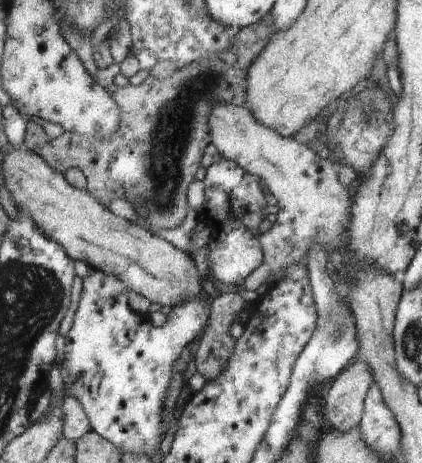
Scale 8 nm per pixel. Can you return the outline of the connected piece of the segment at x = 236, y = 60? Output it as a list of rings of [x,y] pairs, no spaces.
[[[259,21],[254,25],[247,26],[246,28],[241,28],[237,31],[234,38],[232,38],[232,46],[228,48],[228,50],[222,50],[222,52],[218,52],[214,58],[208,58],[208,60],[200,60],[198,63],[190,63],[186,64],[186,66],[176,68],[170,76],[166,78],[162,78],[158,80],[155,76],[149,75],[140,86],[134,85],[125,85],[123,87],[118,86],[114,83],[108,84],[106,86],[106,90],[108,94],[112,95],[112,98],[115,99],[116,104],[118,104],[120,109],[120,125],[119,130],[116,130],[116,133],[112,134],[111,137],[88,137],[82,136],[82,134],[70,133],[69,131],[64,131],[64,133],[55,138],[49,139],[44,133],[43,123],[35,119],[27,119],[28,128],[26,130],[26,136],[24,136],[24,140],[22,144],[16,146],[18,150],[26,150],[33,151],[38,156],[46,159],[48,166],[51,166],[56,170],[56,172],[65,173],[66,170],[76,170],[76,167],[79,167],[80,170],[86,172],[87,176],[87,190],[91,195],[93,195],[98,202],[101,202],[104,207],[107,207],[112,200],[115,198],[125,198],[128,202],[138,202],[138,214],[142,214],[142,217],[148,220],[148,224],[150,224],[150,228],[156,228],[156,230],[162,230],[162,228],[172,229],[176,228],[176,226],[180,226],[182,222],[184,222],[184,218],[186,218],[186,214],[188,214],[188,200],[186,199],[186,193],[188,190],[188,186],[190,186],[190,182],[195,180],[195,174],[200,168],[200,160],[202,160],[202,156],[205,153],[204,149],[208,144],[210,144],[210,128],[208,128],[208,116],[210,116],[210,112],[212,112],[212,106],[214,104],[218,104],[218,102],[222,102],[222,104],[234,104],[234,106],[241,106],[246,101],[246,74],[248,74],[248,68],[250,68],[250,64],[254,62],[254,58],[264,50],[264,46],[269,43],[270,38],[273,36],[273,32],[275,31],[274,26],[272,26],[272,22]]]

